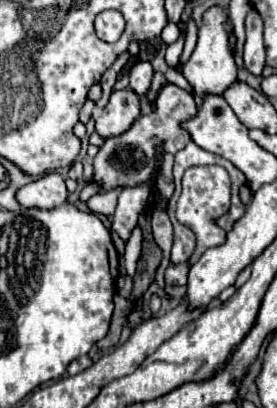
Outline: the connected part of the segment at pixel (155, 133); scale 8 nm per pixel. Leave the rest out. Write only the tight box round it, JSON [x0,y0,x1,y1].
[93,83,197,193]

